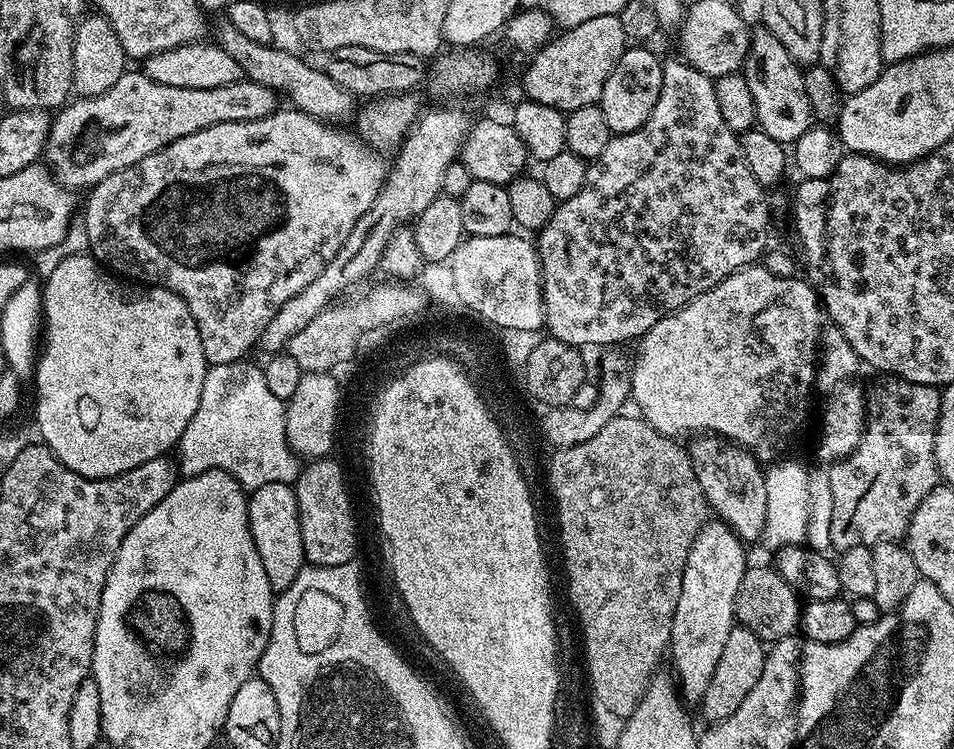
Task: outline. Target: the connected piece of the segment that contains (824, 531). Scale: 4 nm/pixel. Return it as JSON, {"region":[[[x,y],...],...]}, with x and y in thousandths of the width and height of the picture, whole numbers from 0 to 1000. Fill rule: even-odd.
{"region":[[[821,614],[810,618],[801,633],[803,702],[799,717],[800,725],[805,725],[809,734],[817,734],[829,726],[846,728],[856,734],[867,733],[870,728],[870,692],[872,690],[868,637],[863,629],[846,625],[834,614]]]}

